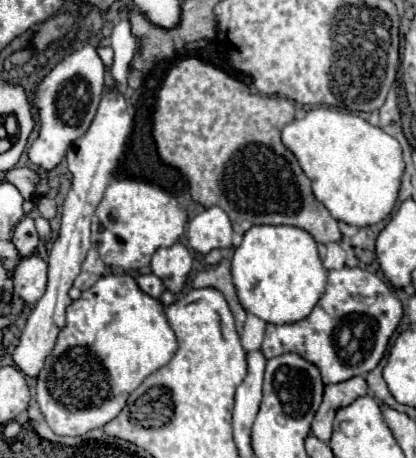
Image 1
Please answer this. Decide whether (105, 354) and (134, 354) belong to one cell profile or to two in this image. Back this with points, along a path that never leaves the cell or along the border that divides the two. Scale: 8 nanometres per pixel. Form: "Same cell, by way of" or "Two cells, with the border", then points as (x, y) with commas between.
Same cell, by way of (113, 348)

